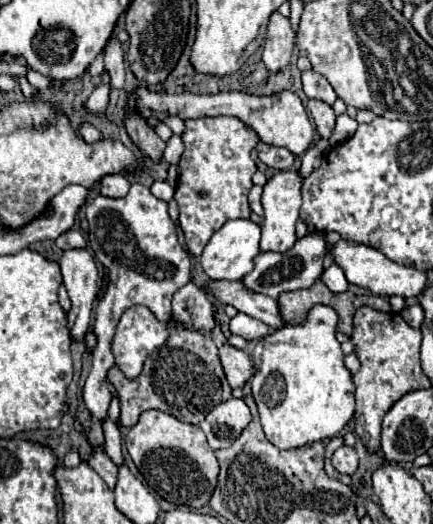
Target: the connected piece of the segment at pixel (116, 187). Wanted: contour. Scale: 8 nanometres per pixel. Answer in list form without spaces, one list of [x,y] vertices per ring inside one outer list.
[[[107,174],[101,180],[101,194],[109,198],[123,198],[129,192],[129,180],[123,174]]]

